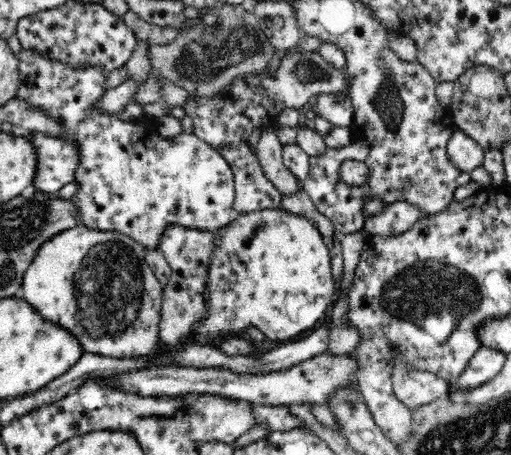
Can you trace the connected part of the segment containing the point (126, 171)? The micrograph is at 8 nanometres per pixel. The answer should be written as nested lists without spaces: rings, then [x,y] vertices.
[[[22,49],[19,60],[19,73],[20,83],[19,91],[17,91],[17,98],[23,99],[29,104],[39,107],[45,112],[49,112],[51,116],[55,118],[61,118],[63,124],[65,124],[65,130],[67,130],[67,137],[64,139],[75,140],[79,144],[79,150],[81,150],[81,163],[79,163],[79,169],[77,169],[76,182],[80,184],[80,191],[73,199],[78,204],[78,209],[82,213],[82,222],[89,228],[95,228],[101,231],[116,231],[123,233],[132,239],[135,239],[137,243],[143,245],[147,250],[157,250],[157,241],[161,239],[163,235],[162,231],[166,225],[177,224],[185,226],[187,229],[197,229],[201,231],[215,231],[216,229],[225,227],[228,223],[231,223],[234,212],[234,176],[231,168],[228,166],[226,159],[219,155],[210,145],[207,145],[204,141],[201,141],[194,133],[180,133],[170,139],[161,139],[156,134],[156,127],[153,124],[153,120],[147,120],[145,115],[142,115],[138,119],[133,121],[121,121],[116,115],[104,115],[104,113],[96,113],[92,109],[92,105],[104,94],[107,90],[105,87],[105,78],[107,73],[98,69],[98,67],[85,67],[85,69],[69,69],[58,61],[52,59],[45,59],[40,55],[34,55],[30,51],[24,51]]]

